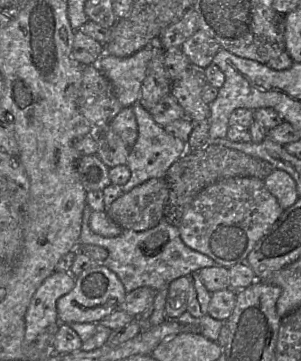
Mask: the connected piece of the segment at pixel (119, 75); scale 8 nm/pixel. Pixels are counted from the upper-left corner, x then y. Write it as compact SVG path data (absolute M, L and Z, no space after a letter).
M158 39L152 40L148 46L129 57L116 57L103 54L94 63L90 64L91 66L95 66L110 81L115 96L124 107L139 104L142 84L147 76L148 66L152 58L151 45L158 43Z

